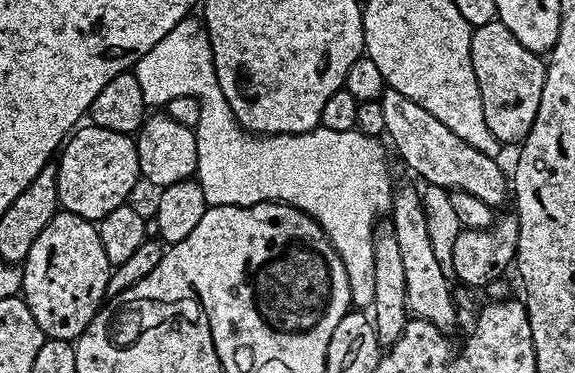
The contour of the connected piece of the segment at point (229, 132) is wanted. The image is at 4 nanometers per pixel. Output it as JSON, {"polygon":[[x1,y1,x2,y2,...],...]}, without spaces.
{"polygon":[[186,18,175,26,171,26,171,30,167,34,163,34,163,38,159,38,159,42,155,42,155,46,151,46,151,50,147,50,147,54,143,54,143,58,137,60,135,75,137,81,141,83,146,105,153,106,153,103,157,100,157,92,166,92,165,96,169,98,173,96,196,97,201,109,199,110,199,122,195,129,197,133,197,170,195,179,197,185,203,190,203,198,205,199,206,205,251,206,252,204,289,204,293,208,298,208,301,212,306,212,325,232,331,242,331,246,339,254,339,258,347,270,347,274,349,275,349,288,353,291,352,307,357,310,368,309,373,303,373,295,375,294,373,228,376,226,379,217,390,211,393,203,393,189,395,187,394,181,389,181,389,164,385,161,386,145,382,143,378,137,359,134,356,130,351,132,347,130,327,130,320,126,313,128,310,132,300,132,294,136,259,136,251,132,246,132,245,129,242,128,241,123,235,118,235,114,231,110,227,98,223,98,223,90,219,90,219,78,215,74,213,51,209,48,209,36,205,32,205,25,200,19,193,19,194,18]]}

